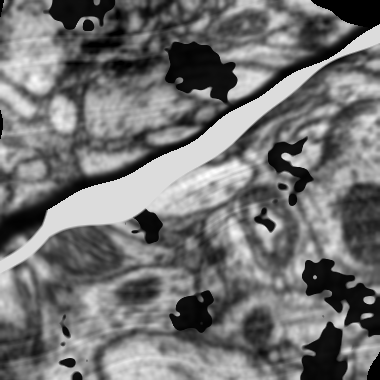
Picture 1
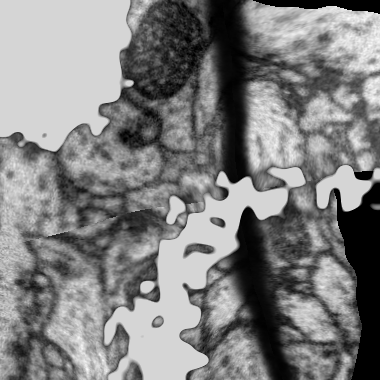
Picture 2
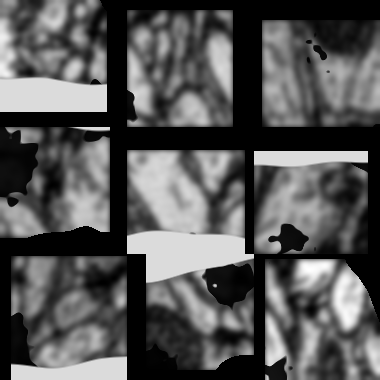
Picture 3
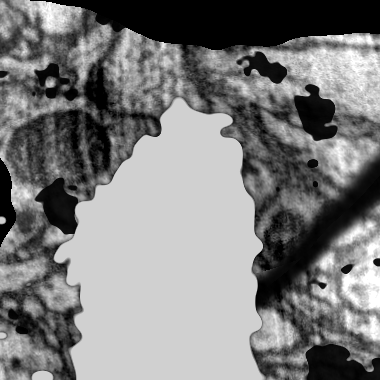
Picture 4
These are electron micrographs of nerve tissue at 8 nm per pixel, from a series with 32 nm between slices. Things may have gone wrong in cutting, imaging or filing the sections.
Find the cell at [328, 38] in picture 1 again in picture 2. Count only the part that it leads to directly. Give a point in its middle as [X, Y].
[305, 315]

